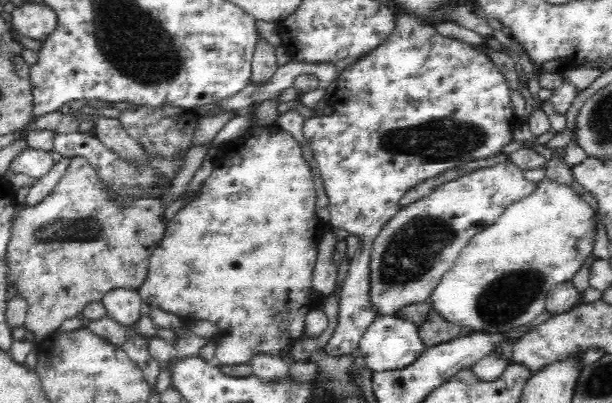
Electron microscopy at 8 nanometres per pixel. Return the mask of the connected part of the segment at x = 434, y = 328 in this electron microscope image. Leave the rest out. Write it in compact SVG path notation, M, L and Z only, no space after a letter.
M434 309L430 310L428 318L418 327L418 334L426 349L458 337L468 336L471 332L469 327L460 328L460 326L446 321Z

